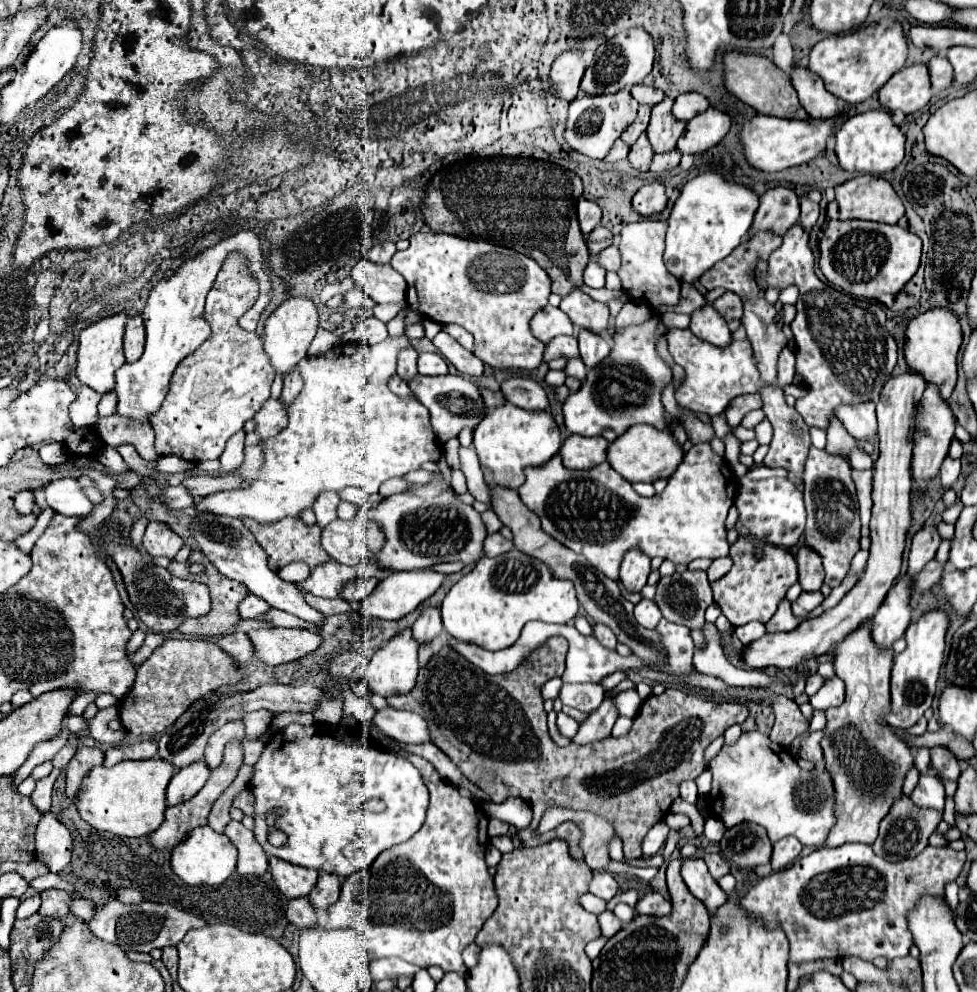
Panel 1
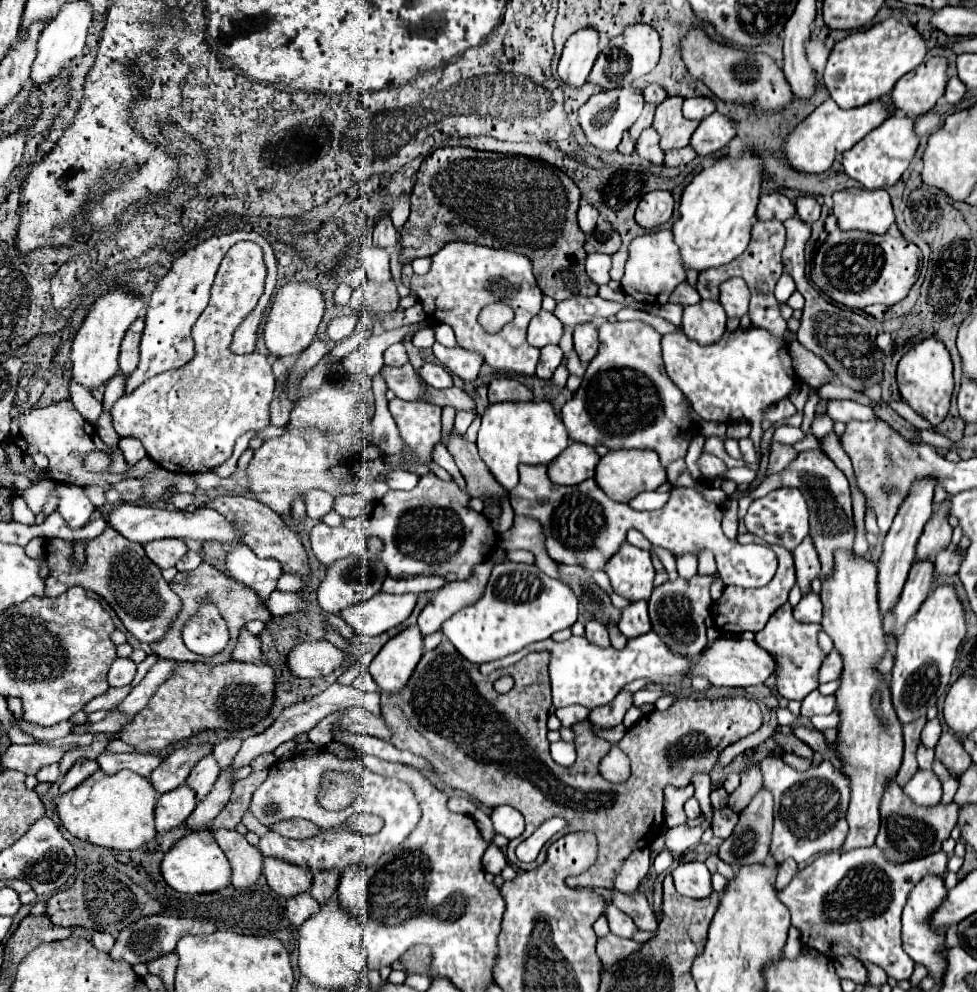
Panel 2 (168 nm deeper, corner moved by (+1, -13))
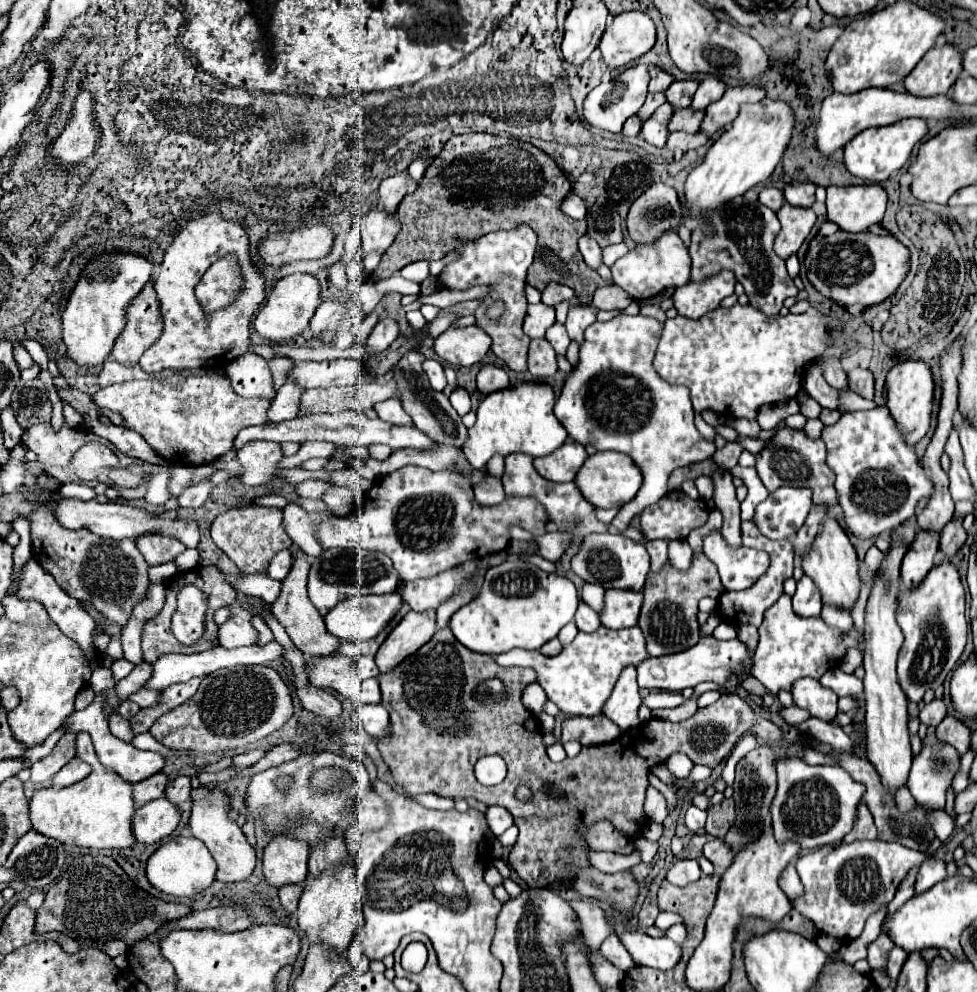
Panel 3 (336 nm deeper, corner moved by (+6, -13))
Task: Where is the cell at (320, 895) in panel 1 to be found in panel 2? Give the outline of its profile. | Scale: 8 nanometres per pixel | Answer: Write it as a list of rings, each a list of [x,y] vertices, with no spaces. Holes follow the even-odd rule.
[[[320,870],[320,874],[314,874],[310,894],[318,900],[318,904],[324,904],[330,898],[334,898],[338,890],[338,880],[340,880],[338,870]]]

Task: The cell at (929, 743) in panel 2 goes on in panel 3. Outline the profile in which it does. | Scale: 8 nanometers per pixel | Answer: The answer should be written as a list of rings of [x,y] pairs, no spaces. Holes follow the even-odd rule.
[[[933,700],[929,704],[923,706],[923,710],[919,712],[919,722],[925,726],[937,726],[947,714],[947,706],[943,704],[943,700]]]

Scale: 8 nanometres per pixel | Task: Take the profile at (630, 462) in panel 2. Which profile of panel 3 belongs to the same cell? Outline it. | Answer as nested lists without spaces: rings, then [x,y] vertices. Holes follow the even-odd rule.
[[[597,452],[587,458],[587,462],[581,466],[575,484],[587,498],[597,508],[621,508],[629,500],[635,498],[637,490],[643,484],[643,474],[639,468],[635,468],[635,462],[621,452]]]

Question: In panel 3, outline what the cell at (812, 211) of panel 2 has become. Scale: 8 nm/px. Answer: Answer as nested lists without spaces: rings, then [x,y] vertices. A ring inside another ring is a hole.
[[[787,184],[785,186],[785,200],[797,208],[811,208],[815,204],[815,186],[811,184]]]

